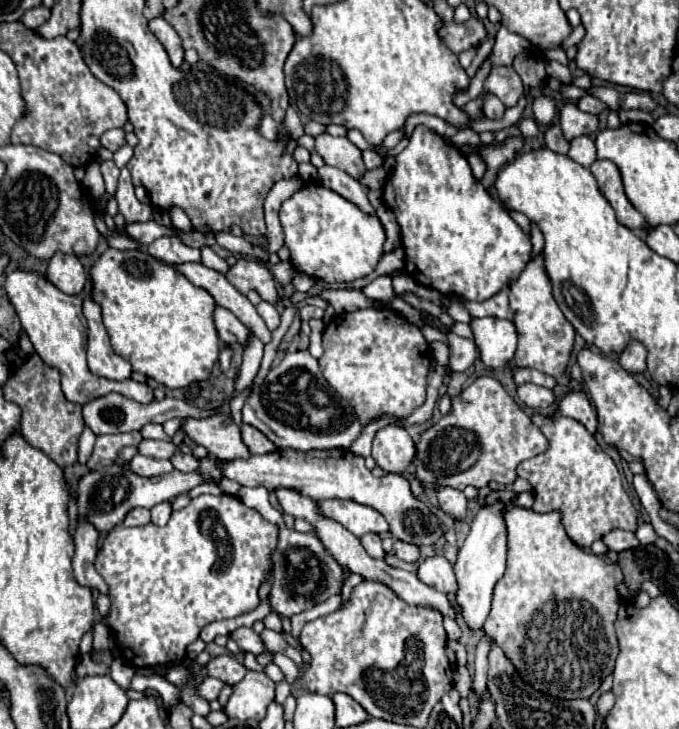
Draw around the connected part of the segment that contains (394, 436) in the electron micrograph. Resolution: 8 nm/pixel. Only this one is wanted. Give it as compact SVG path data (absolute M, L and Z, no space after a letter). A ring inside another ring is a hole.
M387 425L373 439L373 459L387 473L403 473L415 459L415 443L399 425Z

